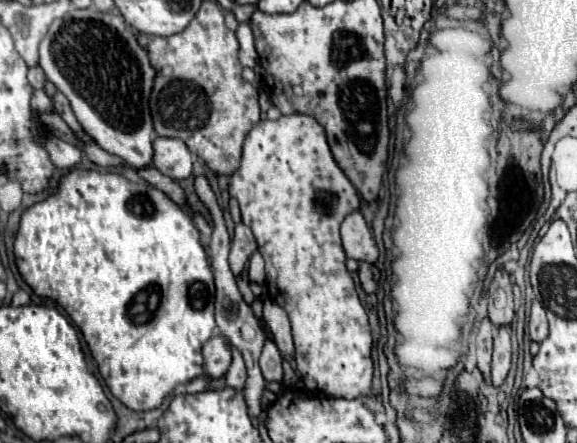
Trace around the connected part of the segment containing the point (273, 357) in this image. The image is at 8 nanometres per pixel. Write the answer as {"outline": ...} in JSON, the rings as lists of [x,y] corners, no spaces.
{"outline":[[[267,339],[267,343],[263,345],[261,359],[259,359],[263,377],[267,377],[267,381],[273,381],[273,383],[281,383],[281,381],[283,381],[281,361],[283,361],[283,359],[281,359],[281,355],[279,355],[277,345],[275,345],[271,339]]]}

